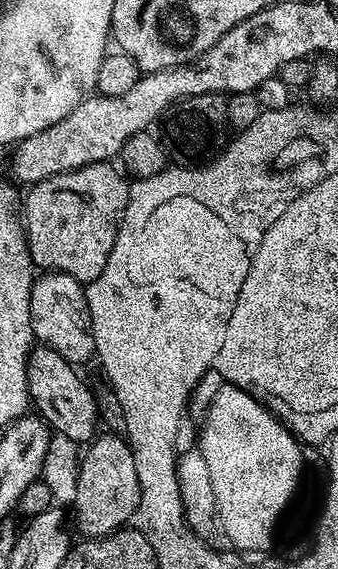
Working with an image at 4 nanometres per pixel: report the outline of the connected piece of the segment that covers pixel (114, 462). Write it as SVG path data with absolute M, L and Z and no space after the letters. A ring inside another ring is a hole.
M98 435L89 442L90 449L81 454L78 466L78 482L75 499L72 504L72 517L78 520L78 529L87 538L107 537L117 529L123 528L133 518L136 507L140 503L140 479L136 479L136 459L134 450L125 436Z

